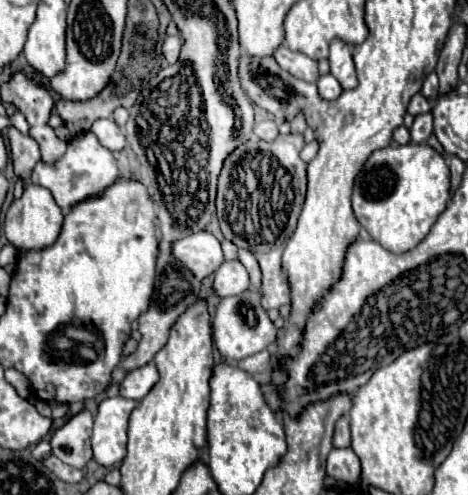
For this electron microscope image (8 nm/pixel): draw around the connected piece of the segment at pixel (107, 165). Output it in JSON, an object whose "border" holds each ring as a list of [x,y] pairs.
{"border":[[[86,132],[68,142],[68,150],[58,162],[54,162],[54,164],[38,162],[38,166],[32,172],[32,182],[48,188],[52,192],[56,204],[62,208],[62,212],[68,214],[76,202],[80,202],[92,194],[100,194],[118,176],[120,176],[120,172],[118,172],[116,158],[112,156],[112,152],[106,150],[104,146],[100,146],[100,142],[96,140],[96,136],[92,132]]]}

